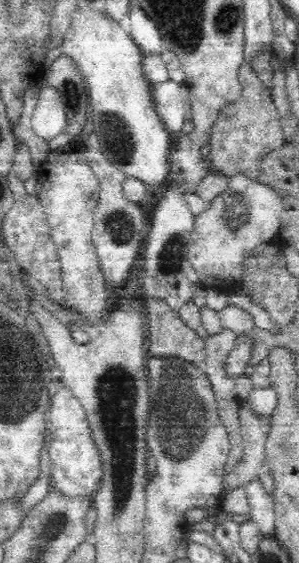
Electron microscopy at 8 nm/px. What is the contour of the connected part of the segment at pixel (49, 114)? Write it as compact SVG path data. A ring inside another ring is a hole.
M51 88L40 91L36 107L32 113L32 129L45 143L53 137L68 131L69 118L65 103Z

